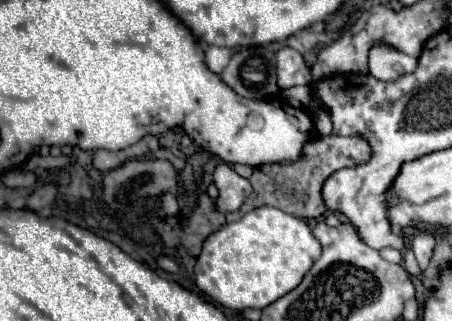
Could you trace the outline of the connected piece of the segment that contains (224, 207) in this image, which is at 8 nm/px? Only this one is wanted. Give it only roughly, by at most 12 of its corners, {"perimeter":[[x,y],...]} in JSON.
{"perimeter":[[226,162],[214,168],[218,210],[242,206],[252,186]]}

